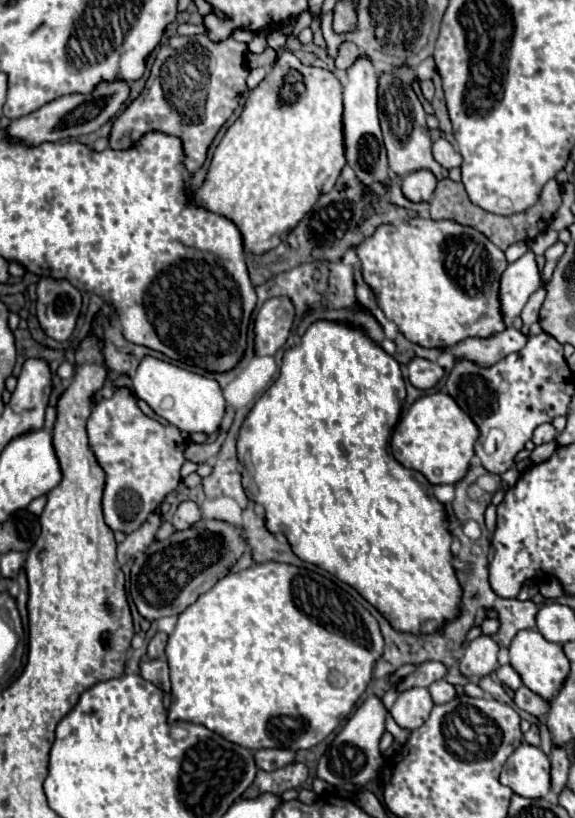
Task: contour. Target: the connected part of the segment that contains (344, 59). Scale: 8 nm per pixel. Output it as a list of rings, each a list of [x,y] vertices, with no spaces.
[[[344,43],[338,51],[338,57],[334,59],[336,61],[336,67],[340,71],[346,71],[348,65],[352,65],[352,61],[356,61],[356,57],[366,57],[354,43]]]

